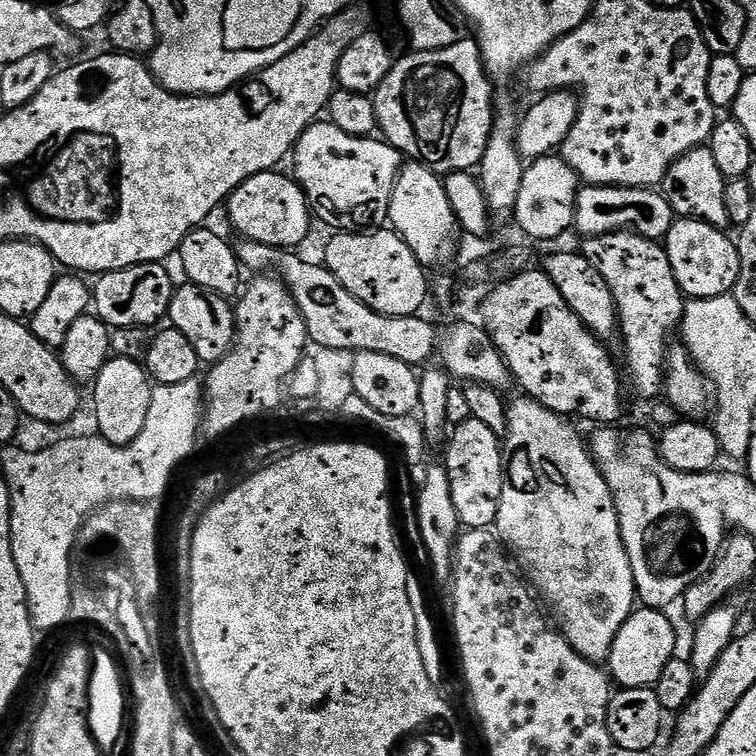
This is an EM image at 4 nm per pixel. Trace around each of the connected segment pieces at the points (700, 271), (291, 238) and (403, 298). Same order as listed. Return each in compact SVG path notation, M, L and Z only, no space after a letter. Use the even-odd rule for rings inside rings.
M676 218L666 237L666 247L674 278L685 297L694 300L719 300L735 289L740 269L740 249L737 241L721 230L701 220Z
M280 170L254 174L254 178L242 182L242 186L235 188L231 196L228 197L226 201L227 208L229 222L241 232L241 237L244 240L253 240L271 248L282 248L285 250L299 249L299 244L307 238L308 231L311 230L312 224L314 225L314 213L308 207L306 194L291 175L283 176Z
M369 230L366 232L337 231L324 248L324 267L370 310L387 316L415 316L421 311L424 299L430 296L430 280L424 277L425 265L414 258L410 246L397 232Z

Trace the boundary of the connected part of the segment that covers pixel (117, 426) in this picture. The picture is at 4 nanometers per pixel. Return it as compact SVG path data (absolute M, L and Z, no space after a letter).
M110 358L106 366L96 375L96 389L92 392L92 400L96 403L96 424L99 435L111 444L129 444L142 434L142 426L146 426L146 414L150 414L153 381L148 369L139 360L130 358Z

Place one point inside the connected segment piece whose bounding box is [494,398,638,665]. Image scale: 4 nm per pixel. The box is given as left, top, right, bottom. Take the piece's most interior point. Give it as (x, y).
(556, 517)

